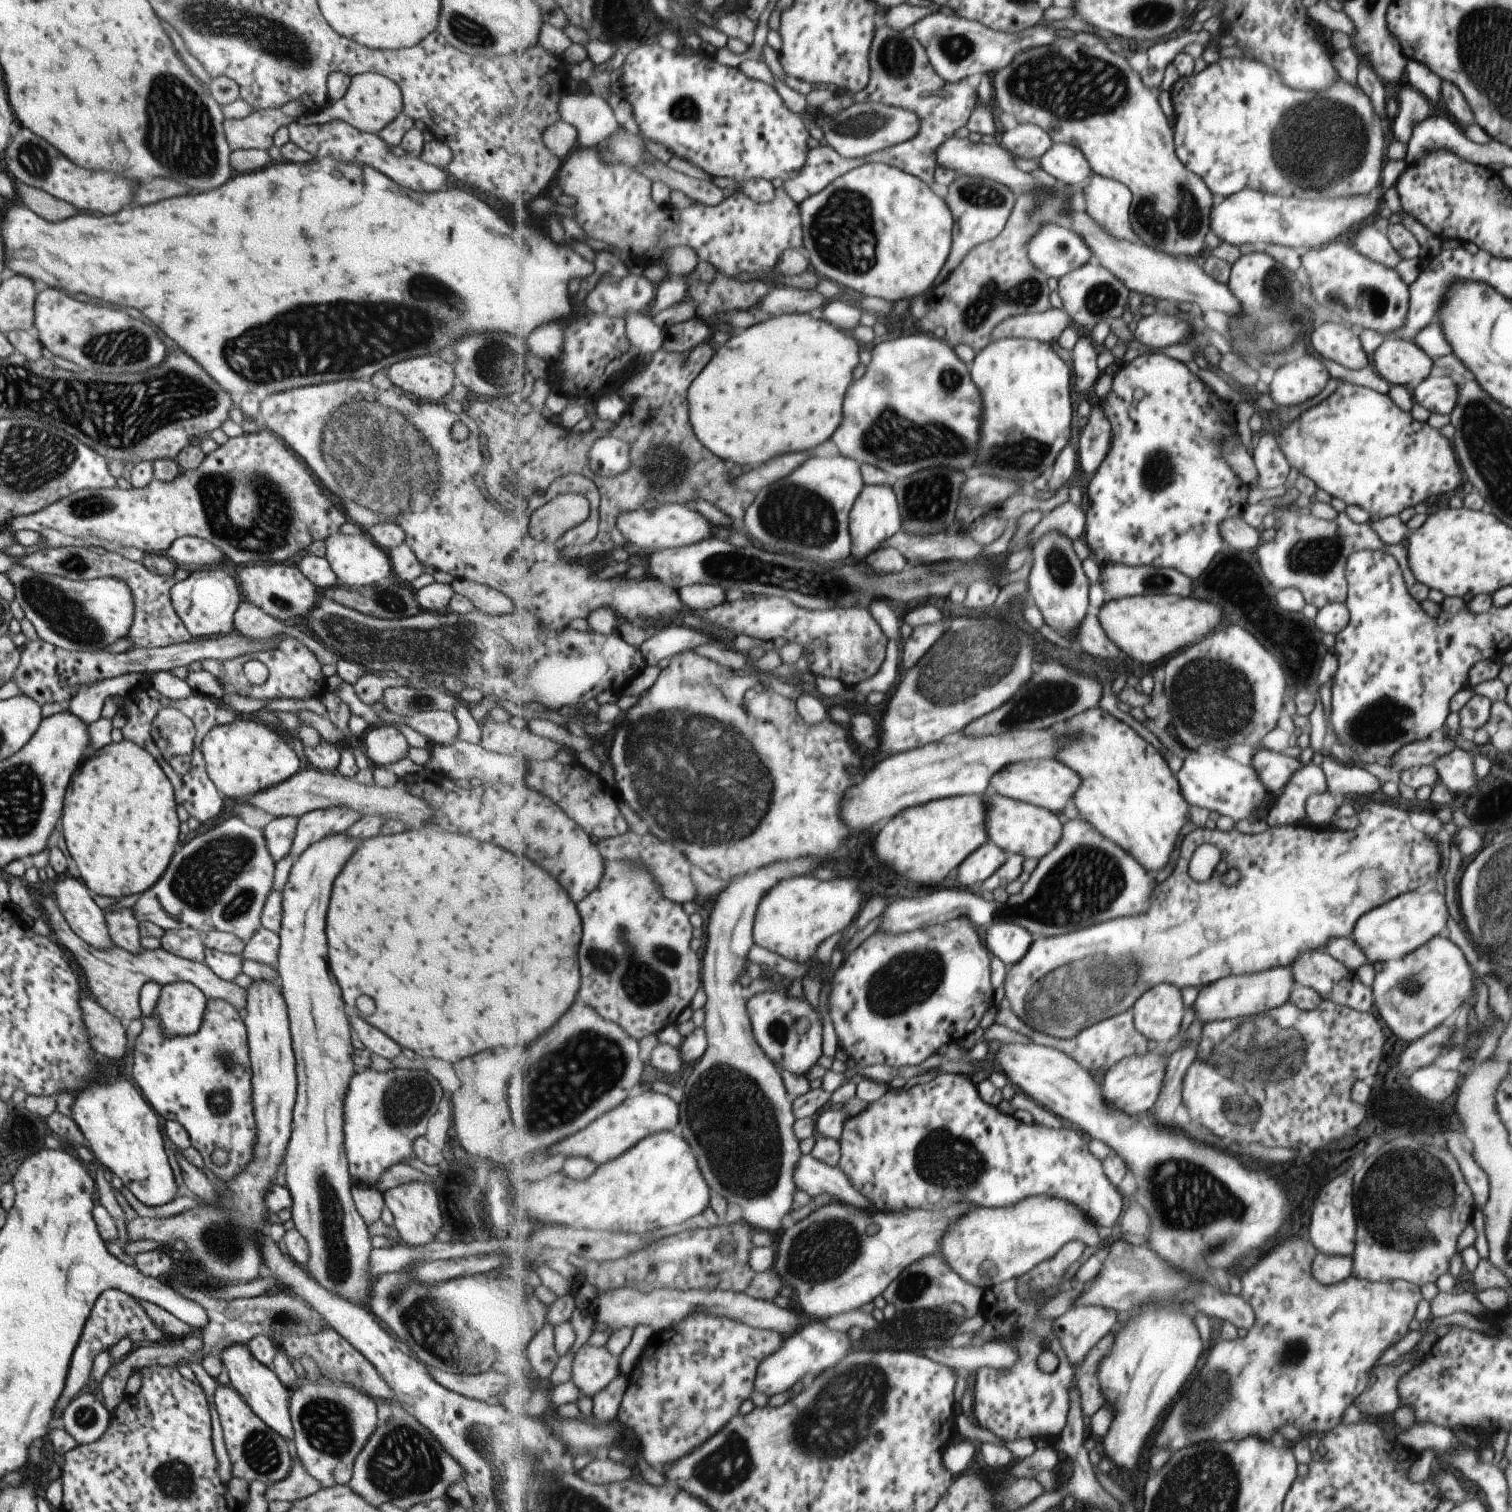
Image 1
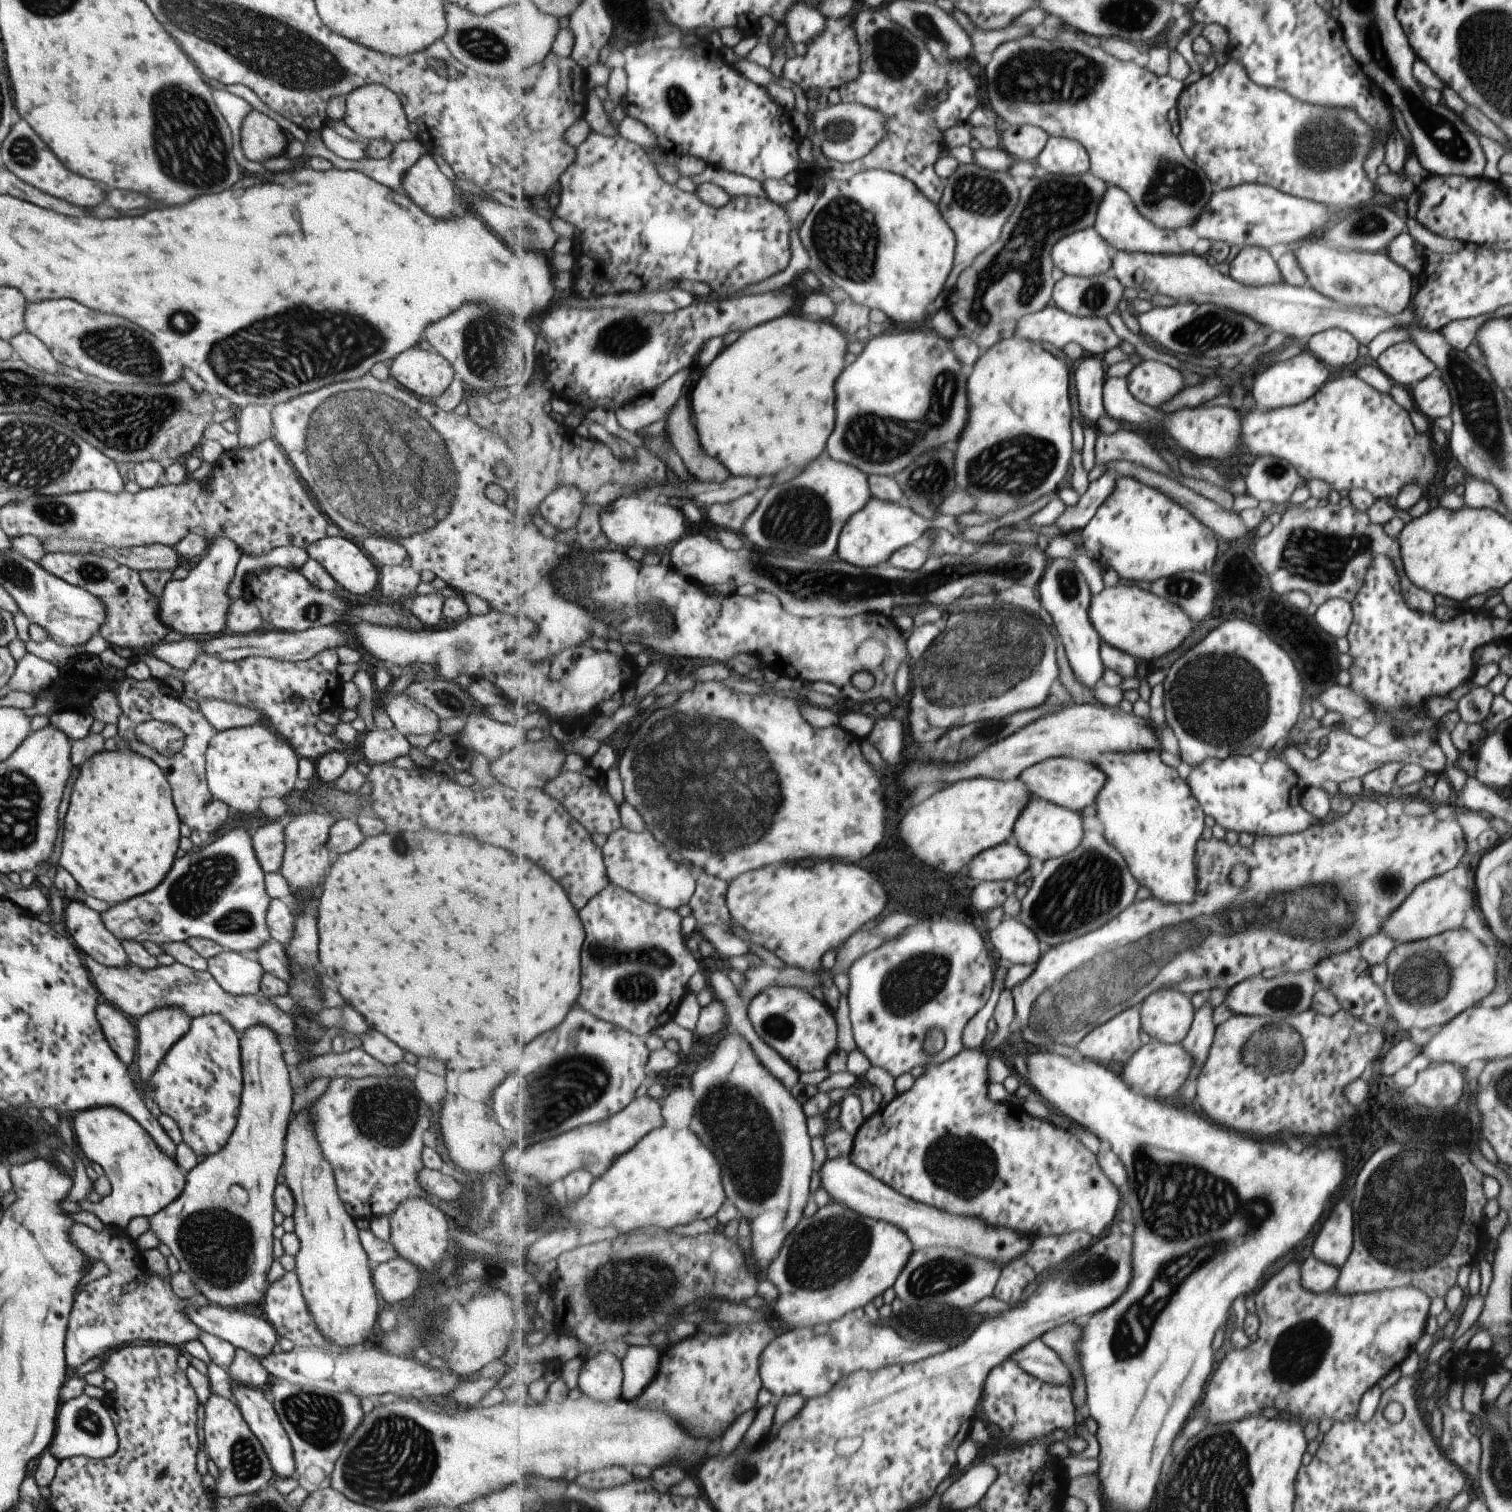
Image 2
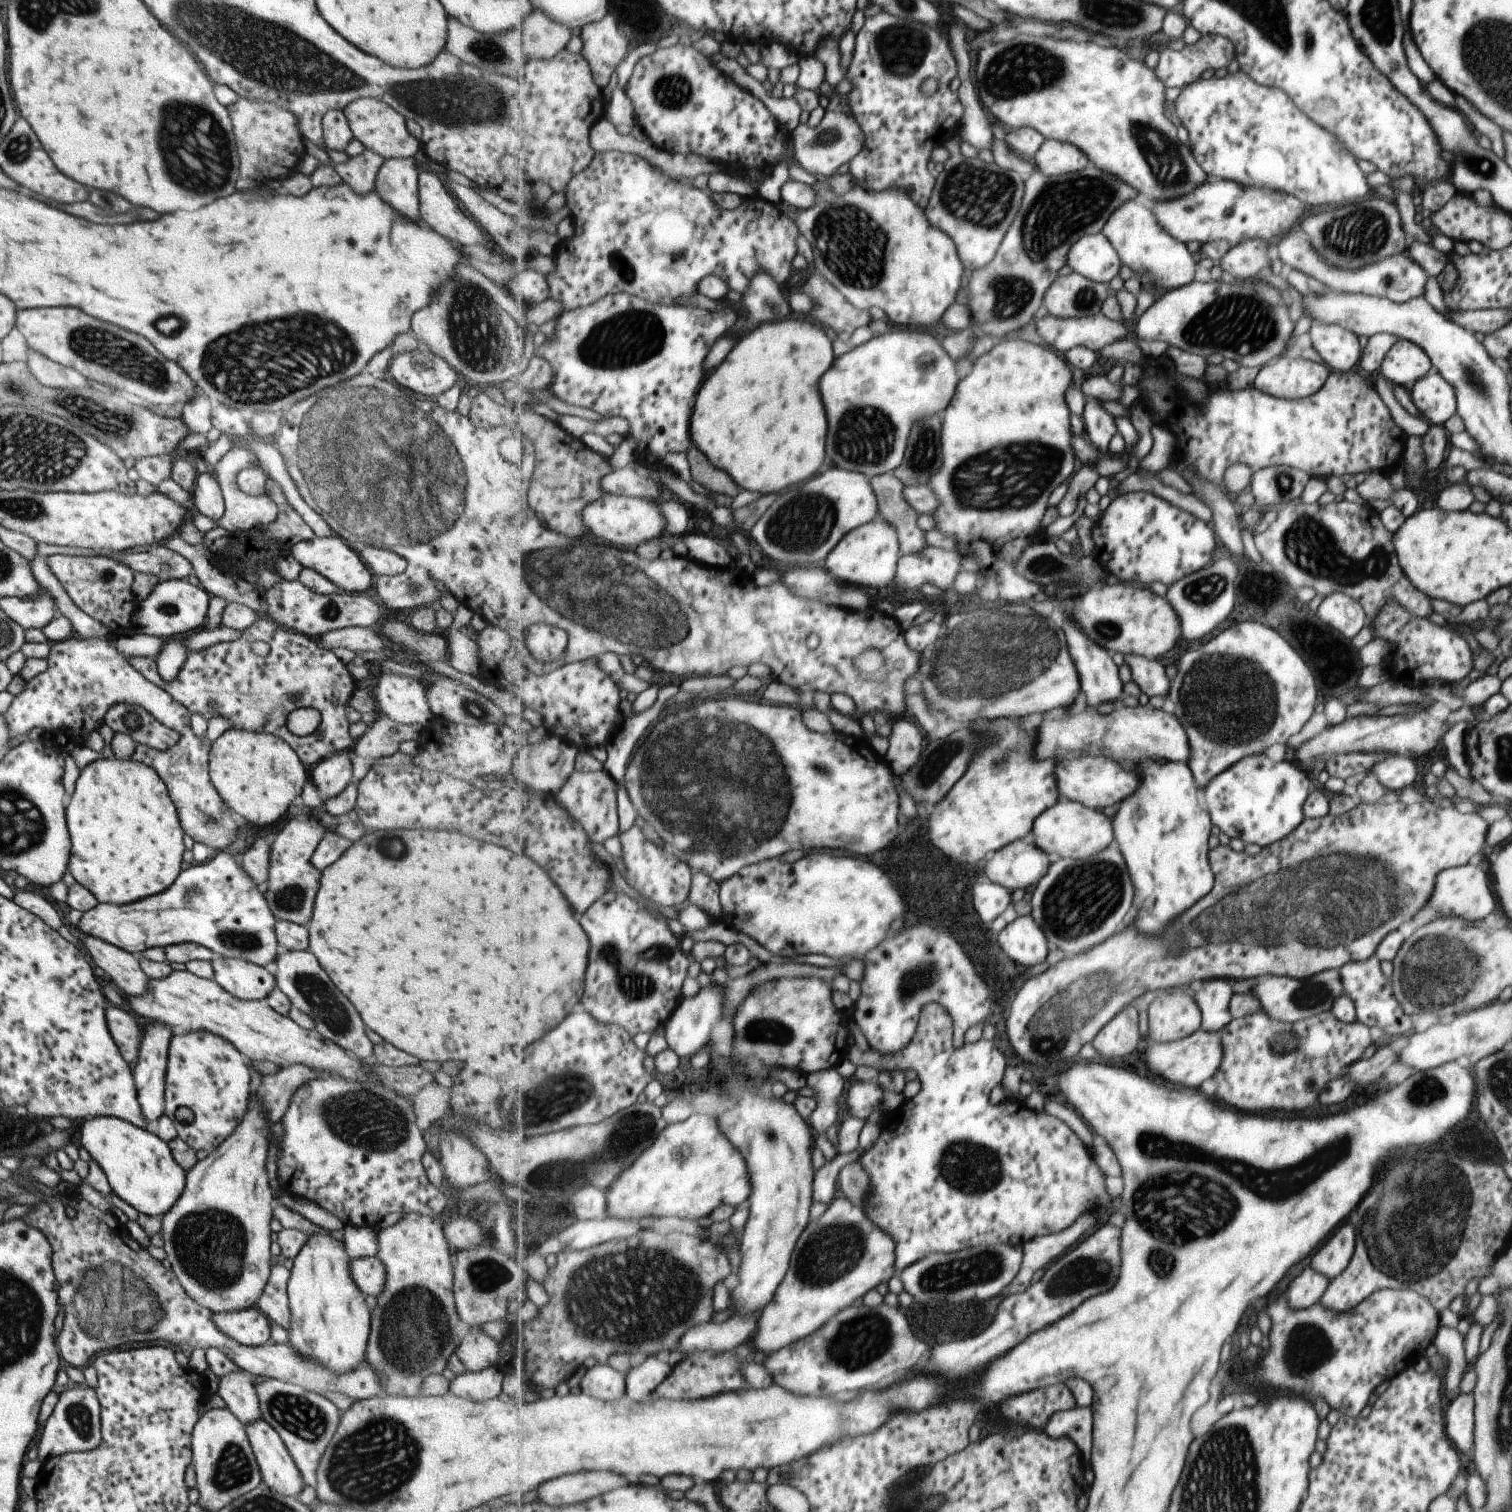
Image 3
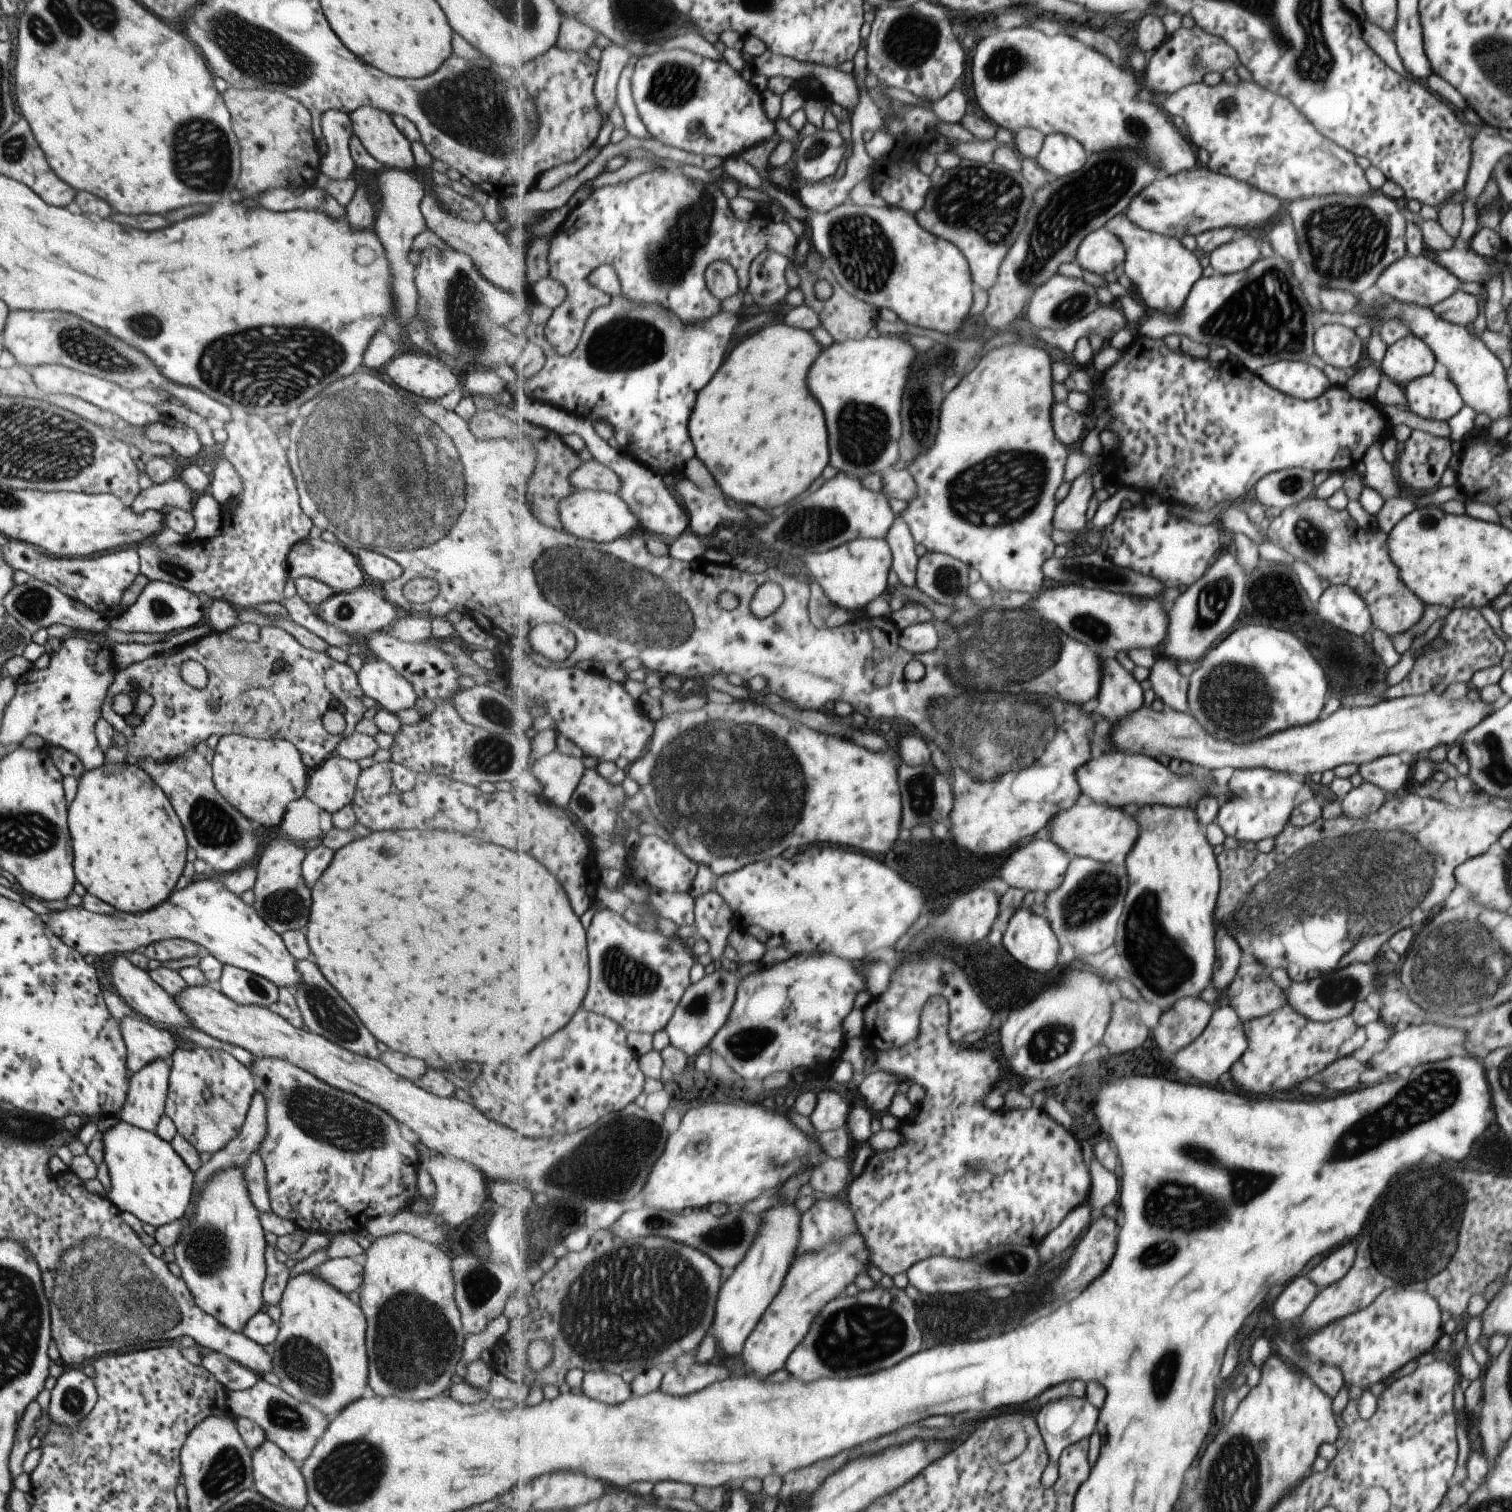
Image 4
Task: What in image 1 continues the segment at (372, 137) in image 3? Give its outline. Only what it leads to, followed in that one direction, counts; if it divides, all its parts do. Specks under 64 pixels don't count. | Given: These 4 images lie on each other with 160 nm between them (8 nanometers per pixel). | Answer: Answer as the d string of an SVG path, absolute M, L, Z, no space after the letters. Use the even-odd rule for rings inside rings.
M364 72L350 78L349 86L344 90L342 97L338 98L330 108L303 113L295 118L292 125L320 125L333 119L339 119L361 132L378 133L401 110L402 96L399 87L386 76L374 72Z

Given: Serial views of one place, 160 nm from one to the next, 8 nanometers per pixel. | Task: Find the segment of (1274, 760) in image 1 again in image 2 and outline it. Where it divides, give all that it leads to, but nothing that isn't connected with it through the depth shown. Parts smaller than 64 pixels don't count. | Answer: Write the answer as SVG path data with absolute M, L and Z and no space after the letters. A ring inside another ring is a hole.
M1342 720L1332 724L1332 730L1327 735L1327 744L1325 750L1314 760L1306 760L1299 750L1296 750L1294 743L1287 744L1281 752L1282 762L1293 772L1297 778L1297 784L1300 783L1307 787L1317 787L1322 781L1335 782L1339 785L1341 782L1357 778L1361 779L1365 774L1372 772L1375 768L1386 763L1417 764L1421 766L1427 774L1439 775L1445 768L1445 754L1437 744L1431 744L1423 754L1415 754L1407 750L1399 740L1391 740L1386 746L1373 746L1361 739L1357 739L1341 728Z

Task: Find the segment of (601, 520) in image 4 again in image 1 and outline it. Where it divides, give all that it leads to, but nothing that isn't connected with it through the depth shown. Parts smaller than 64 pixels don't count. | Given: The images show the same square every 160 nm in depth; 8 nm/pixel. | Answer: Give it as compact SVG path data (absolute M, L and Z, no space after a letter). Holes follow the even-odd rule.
M662 504L645 510L641 507L619 518L619 528L627 534L631 544L651 550L676 549L695 545L711 538L713 523L691 505Z

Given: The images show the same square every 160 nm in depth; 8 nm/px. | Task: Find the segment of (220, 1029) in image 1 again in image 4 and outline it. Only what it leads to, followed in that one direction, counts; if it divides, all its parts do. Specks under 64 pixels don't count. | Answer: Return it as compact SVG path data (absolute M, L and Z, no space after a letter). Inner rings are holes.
M196 1045L191 1048L176 1046L169 1057L168 1090L164 1103L164 1114L173 1122L176 1134L193 1146L198 1154L207 1152L207 1154L213 1155L240 1132L253 1094L256 1092L254 1082L255 1078L250 1070L227 1052L206 1050Z

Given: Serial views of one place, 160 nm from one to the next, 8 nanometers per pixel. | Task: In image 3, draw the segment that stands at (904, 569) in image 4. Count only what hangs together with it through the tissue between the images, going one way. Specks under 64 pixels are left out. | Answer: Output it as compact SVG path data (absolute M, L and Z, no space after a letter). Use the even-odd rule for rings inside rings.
M889 472L870 480L878 499L880 515L897 528L900 556L917 554L927 549L925 532L917 526L919 512L903 496L903 482Z

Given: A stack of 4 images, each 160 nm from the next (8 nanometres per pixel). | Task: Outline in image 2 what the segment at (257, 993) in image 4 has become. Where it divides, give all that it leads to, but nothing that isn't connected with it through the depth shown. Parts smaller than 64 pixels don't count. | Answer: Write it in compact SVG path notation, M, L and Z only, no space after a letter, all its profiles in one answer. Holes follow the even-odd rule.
M223 949L206 960L206 972L227 994L253 996L259 993L263 968L257 960L243 958L238 952Z

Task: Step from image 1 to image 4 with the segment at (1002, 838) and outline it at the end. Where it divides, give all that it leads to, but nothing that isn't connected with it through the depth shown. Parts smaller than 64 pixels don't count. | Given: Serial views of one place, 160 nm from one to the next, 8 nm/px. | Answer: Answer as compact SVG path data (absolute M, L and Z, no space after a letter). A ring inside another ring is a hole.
M1081 795L1077 804L1070 810L1063 810L1053 818L1050 838L1059 844L1067 854L1074 857L1090 857L1099 862L1127 860L1141 836L1139 822L1118 807L1098 804L1091 796Z

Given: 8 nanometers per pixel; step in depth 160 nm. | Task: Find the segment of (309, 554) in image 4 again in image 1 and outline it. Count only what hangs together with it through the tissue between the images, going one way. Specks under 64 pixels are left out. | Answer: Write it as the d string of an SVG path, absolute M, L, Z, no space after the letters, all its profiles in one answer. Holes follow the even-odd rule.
M333 533L325 540L325 558L335 573L335 576L351 588L375 586L383 578L391 577L391 565L388 553L380 549L367 534L363 535L344 535Z

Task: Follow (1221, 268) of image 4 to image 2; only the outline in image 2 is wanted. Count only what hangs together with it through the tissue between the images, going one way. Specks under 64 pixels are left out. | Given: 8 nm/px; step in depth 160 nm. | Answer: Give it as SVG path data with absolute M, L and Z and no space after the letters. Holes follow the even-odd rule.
M1245 246L1228 261L1229 277L1246 286L1267 286L1283 282L1279 270L1265 248Z

